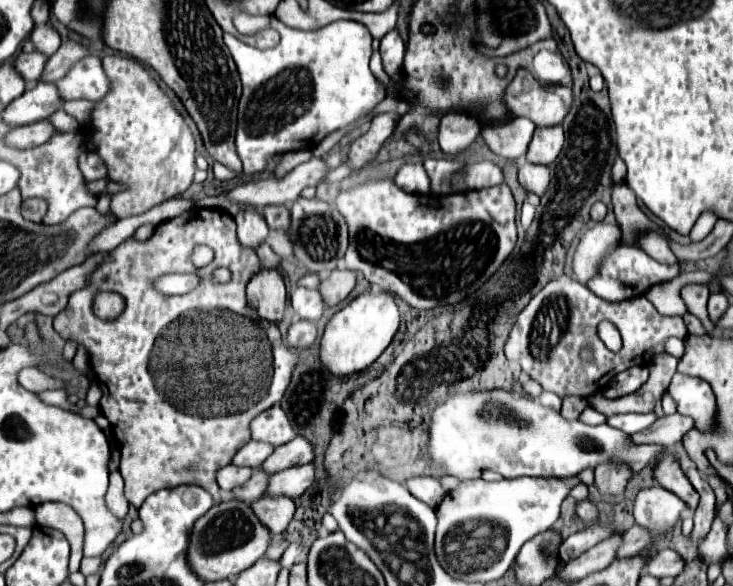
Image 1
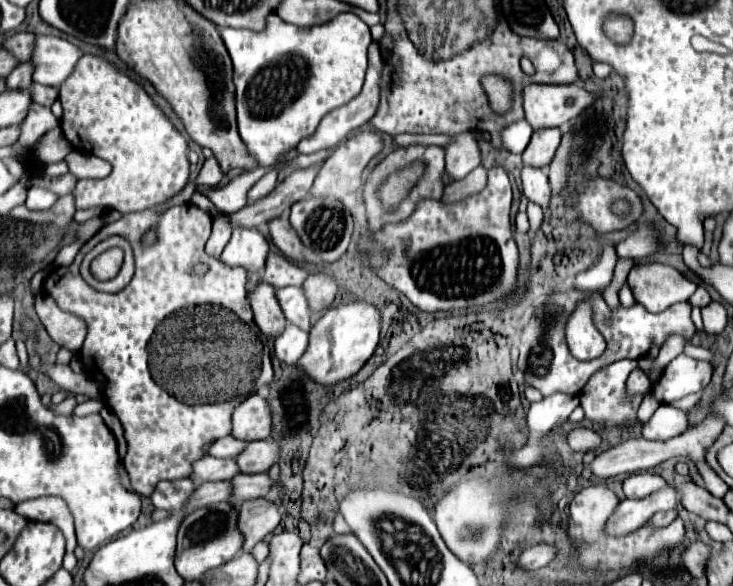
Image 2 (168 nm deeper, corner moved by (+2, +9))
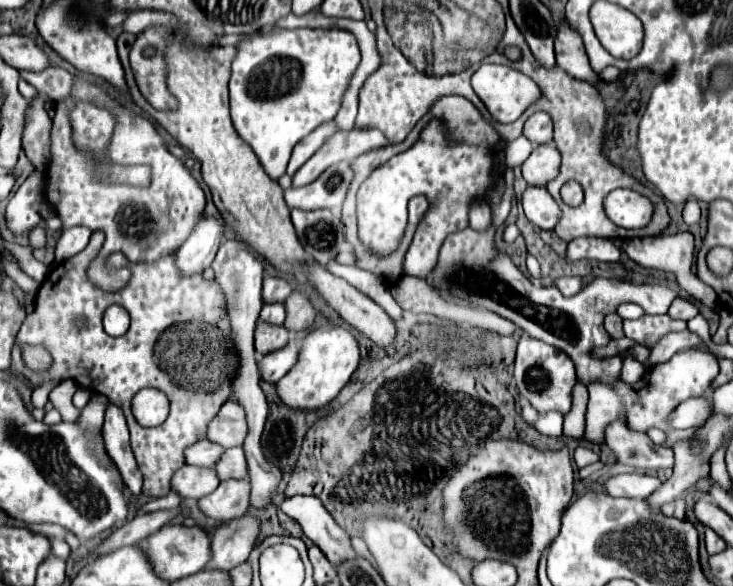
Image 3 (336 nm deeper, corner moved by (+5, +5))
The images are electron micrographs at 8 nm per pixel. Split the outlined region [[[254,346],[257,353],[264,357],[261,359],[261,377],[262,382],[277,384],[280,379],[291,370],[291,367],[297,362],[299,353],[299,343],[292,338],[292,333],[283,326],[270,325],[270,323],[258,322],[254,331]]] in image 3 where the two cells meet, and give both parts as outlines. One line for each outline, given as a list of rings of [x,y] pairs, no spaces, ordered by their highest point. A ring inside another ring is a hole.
[[[258,322],[254,331],[254,346],[257,353],[265,356],[273,351],[279,351],[290,343],[292,333],[283,326]]]
[[[291,339],[290,343],[285,348],[279,351],[268,353],[261,359],[261,377],[262,382],[277,384],[280,379],[291,370],[291,367],[297,362],[299,353],[299,343],[295,339]]]

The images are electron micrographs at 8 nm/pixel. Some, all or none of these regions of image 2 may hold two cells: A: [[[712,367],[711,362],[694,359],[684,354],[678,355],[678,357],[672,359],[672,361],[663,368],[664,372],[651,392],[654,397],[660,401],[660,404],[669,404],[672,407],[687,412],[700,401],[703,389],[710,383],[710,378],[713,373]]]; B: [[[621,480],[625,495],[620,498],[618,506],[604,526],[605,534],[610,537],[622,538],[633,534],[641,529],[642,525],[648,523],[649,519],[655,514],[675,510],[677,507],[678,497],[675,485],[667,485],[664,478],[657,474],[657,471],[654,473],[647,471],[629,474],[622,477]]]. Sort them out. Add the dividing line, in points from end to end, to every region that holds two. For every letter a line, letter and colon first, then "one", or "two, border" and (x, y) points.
A: two, border (702, 391), (691, 392), (673, 400), (669, 404)
B: two, border (667, 485), (643, 498), (624, 497)

